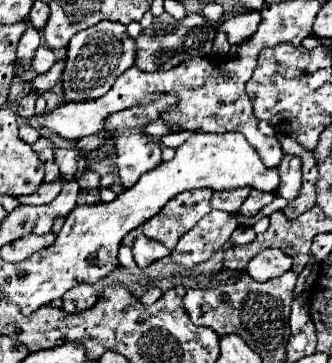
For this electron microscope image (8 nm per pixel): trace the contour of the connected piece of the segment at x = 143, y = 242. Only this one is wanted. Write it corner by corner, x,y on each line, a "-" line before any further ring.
143,233
137,235
137,239
135,239
135,243
133,243
131,249
133,249
135,263
137,263
139,267
147,267
149,263
153,263
153,261
157,261
157,259
161,259
161,257
167,257
167,255
171,253
165,245
161,245
161,243
155,241
155,239
145,237

